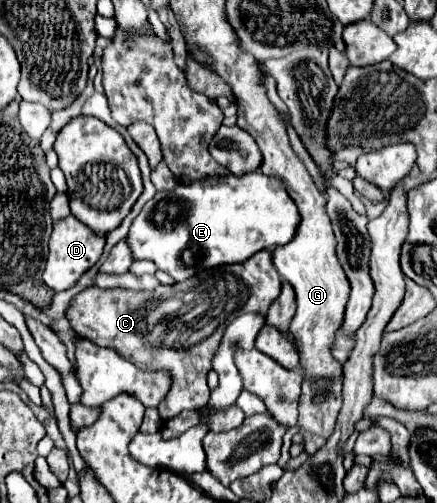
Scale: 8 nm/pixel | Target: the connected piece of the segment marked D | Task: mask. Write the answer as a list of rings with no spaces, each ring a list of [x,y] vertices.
[[[69,214],[63,220],[53,222],[53,232],[51,232],[51,240],[49,240],[49,256],[47,256],[47,266],[43,272],[43,280],[49,288],[53,288],[55,292],[67,290],[71,288],[81,274],[85,274],[101,256],[105,246],[105,238],[95,234],[93,230],[89,230],[89,226],[85,226],[81,220],[77,220],[73,214]]]

